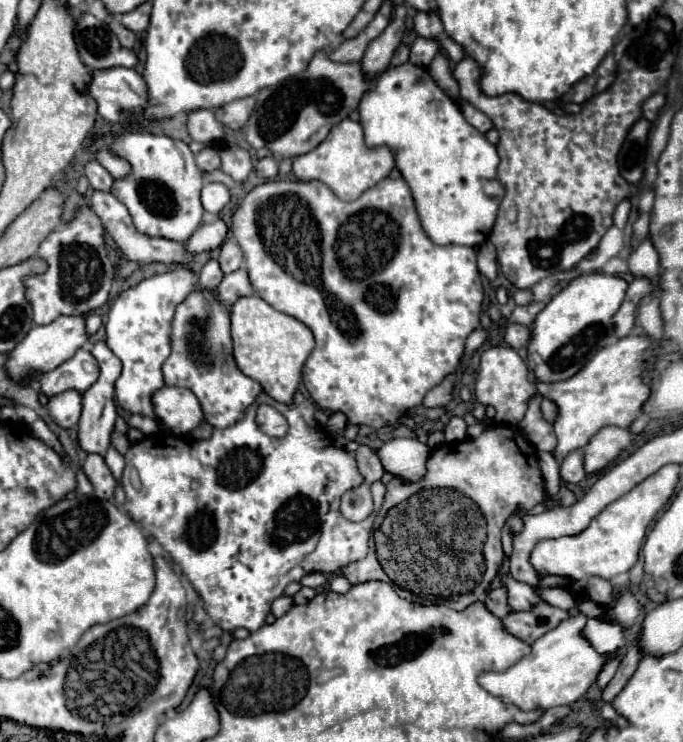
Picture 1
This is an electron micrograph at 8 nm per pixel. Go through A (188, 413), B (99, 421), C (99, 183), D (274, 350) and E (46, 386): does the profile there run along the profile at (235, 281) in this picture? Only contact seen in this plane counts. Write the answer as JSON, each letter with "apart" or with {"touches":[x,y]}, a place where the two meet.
{"A":"apart","B":"apart","C":"apart","D":{"touches":[240,298]},"E":"apart"}

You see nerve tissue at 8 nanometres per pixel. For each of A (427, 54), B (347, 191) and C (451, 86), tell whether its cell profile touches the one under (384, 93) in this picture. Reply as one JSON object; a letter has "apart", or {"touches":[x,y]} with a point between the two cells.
{"A":{"touches":[417,65]},"B":{"touches":[378,146]},"C":{"touches":[440,86]}}

